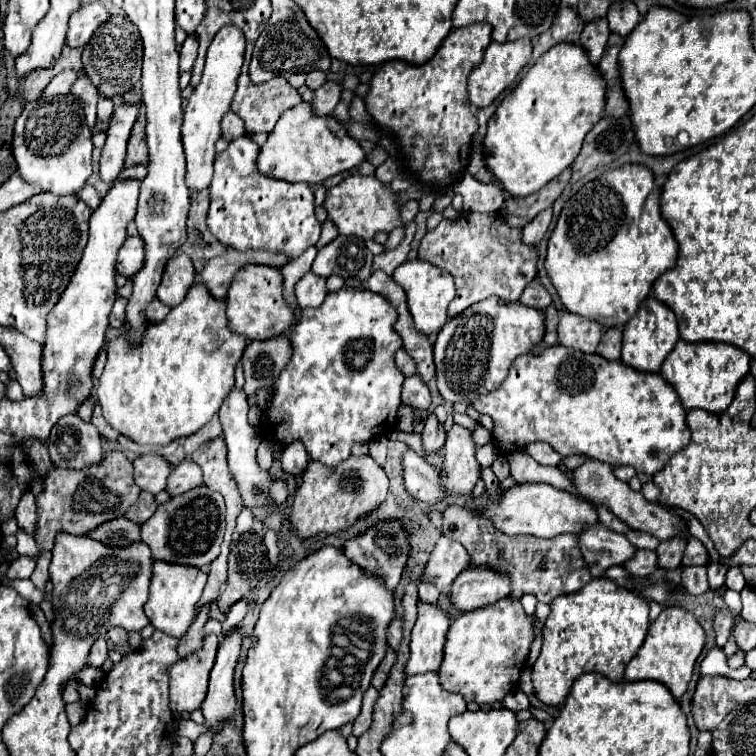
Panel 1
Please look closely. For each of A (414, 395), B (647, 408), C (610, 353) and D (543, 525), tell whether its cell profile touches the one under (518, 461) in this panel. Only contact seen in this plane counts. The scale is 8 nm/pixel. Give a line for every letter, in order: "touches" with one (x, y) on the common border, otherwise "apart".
A: apart
B: touches (514, 451)
C: apart
D: touches (548, 484)

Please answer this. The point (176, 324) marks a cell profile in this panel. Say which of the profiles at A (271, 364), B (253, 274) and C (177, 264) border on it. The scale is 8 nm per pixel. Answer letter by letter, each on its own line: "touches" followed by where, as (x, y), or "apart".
A: touches (244, 351)
B: touches (229, 324)
C: touches (183, 298)

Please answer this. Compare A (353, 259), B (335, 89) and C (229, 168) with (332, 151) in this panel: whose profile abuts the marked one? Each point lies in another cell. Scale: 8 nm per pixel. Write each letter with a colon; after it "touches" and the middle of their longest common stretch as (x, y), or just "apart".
A: apart
B: touches (316, 113)
C: touches (275, 177)

